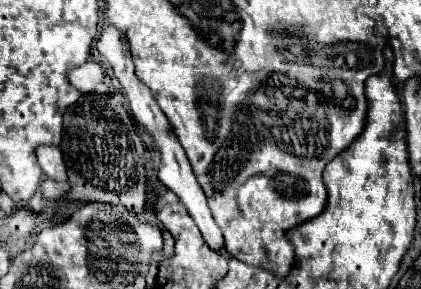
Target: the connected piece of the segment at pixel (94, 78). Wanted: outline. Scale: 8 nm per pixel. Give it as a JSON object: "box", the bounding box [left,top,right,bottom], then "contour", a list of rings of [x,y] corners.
{"box":[69,60,105,94],"contour":[[[87,60],[87,64],[75,68],[69,72],[69,82],[81,92],[81,94],[91,94],[95,92],[95,86],[101,84],[105,78],[105,70],[93,62],[93,60]]]}

